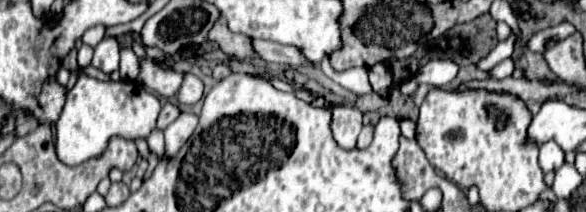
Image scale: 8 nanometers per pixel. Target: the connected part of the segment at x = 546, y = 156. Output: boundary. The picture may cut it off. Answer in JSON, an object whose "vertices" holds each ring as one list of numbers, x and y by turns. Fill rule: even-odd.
{"vertices":[[553,140,539,146,539,166,543,172,557,170,563,166,563,162,565,162,565,154]]}

